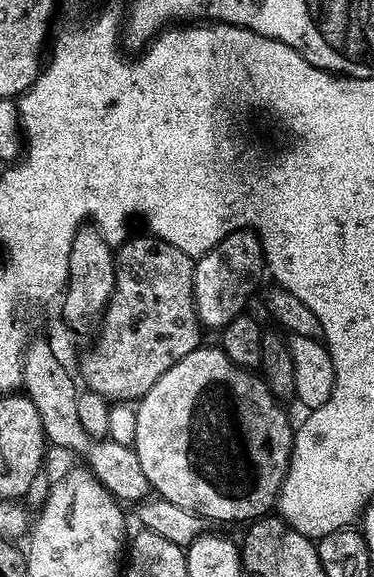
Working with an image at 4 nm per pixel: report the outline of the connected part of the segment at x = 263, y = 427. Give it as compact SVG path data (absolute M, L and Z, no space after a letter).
M200 347L195 349L189 355L185 355L185 359L173 363L173 367L169 367L169 371L165 371L165 375L161 375L161 379L157 379L157 383L153 383L153 387L149 387L146 395L140 397L137 402L135 410L137 431L135 432L133 448L137 459L141 459L141 468L145 471L145 479L149 479L152 490L158 496L169 499L169 503L177 503L177 507L185 507L195 513L199 513L211 523L215 523L215 521L243 521L242 523L250 523L270 514L276 504L279 488L282 487L283 480L287 474L287 466L291 463L293 421L291 425L286 411L282 408L286 409L279 398L271 394L271 388L267 386L266 381L263 380L258 372L242 369L240 365L233 364L223 353L222 348L206 349L206 347Z

